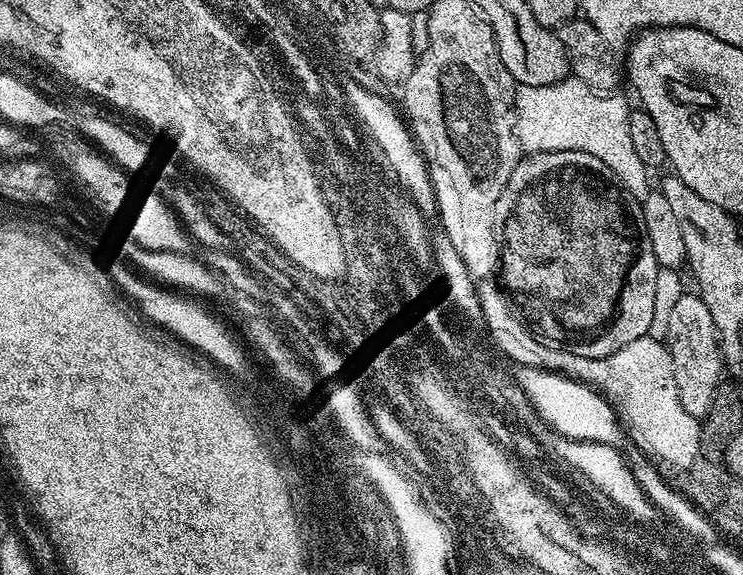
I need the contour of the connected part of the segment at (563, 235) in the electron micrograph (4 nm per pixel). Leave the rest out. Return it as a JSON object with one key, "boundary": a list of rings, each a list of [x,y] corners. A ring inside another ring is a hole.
{"boundary":[[[574,150],[534,152],[525,155],[518,162],[518,166],[514,166],[514,174],[510,174],[510,182],[506,182],[494,206],[492,231],[496,233],[496,243],[500,245],[498,276],[502,281],[503,291],[520,323],[525,325],[540,344],[558,350],[570,350],[570,354],[582,354],[582,358],[606,358],[622,350],[622,346],[630,346],[630,342],[648,335],[650,322],[654,322],[654,282],[658,282],[658,270],[661,267],[654,258],[650,234],[646,234],[641,201],[624,189],[624,185],[610,170],[610,166],[606,166],[606,162],[598,162],[594,154]]]}

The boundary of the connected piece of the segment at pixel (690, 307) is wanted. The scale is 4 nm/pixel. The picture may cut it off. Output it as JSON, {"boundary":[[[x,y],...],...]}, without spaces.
{"boundary":[[[686,294],[678,298],[678,303],[670,314],[666,343],[674,365],[678,399],[681,400],[686,414],[697,418],[707,417],[714,390],[721,384],[726,369],[724,357],[720,354],[720,341],[716,335],[714,318],[710,318],[710,310],[706,310],[706,302],[699,294]]]}

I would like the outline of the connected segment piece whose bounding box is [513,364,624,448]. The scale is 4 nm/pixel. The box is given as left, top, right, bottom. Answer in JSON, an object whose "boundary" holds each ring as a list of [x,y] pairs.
{"boundary":[[[515,365],[514,380],[519,391],[527,396],[543,419],[562,434],[572,439],[592,441],[614,447],[621,447],[624,442],[624,431],[616,412],[604,397],[595,389],[581,384],[580,381],[563,377],[548,369]]]}

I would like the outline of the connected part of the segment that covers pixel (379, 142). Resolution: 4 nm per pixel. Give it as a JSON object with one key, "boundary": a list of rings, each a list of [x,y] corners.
{"boundary":[[[360,84],[343,85],[343,99],[348,100],[350,107],[356,111],[358,119],[364,123],[366,131],[372,135],[371,143],[382,153],[383,159],[388,159],[390,167],[396,171],[399,187],[406,193],[407,199],[416,204],[418,210],[425,218],[435,217],[438,209],[436,207],[436,191],[432,185],[432,178],[428,175],[428,166],[419,144],[416,143],[405,117],[384,96],[363,88]]]}

